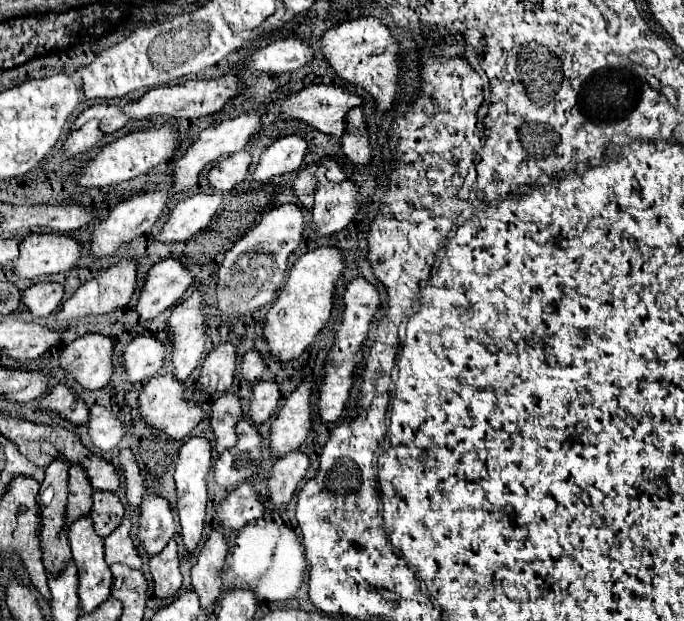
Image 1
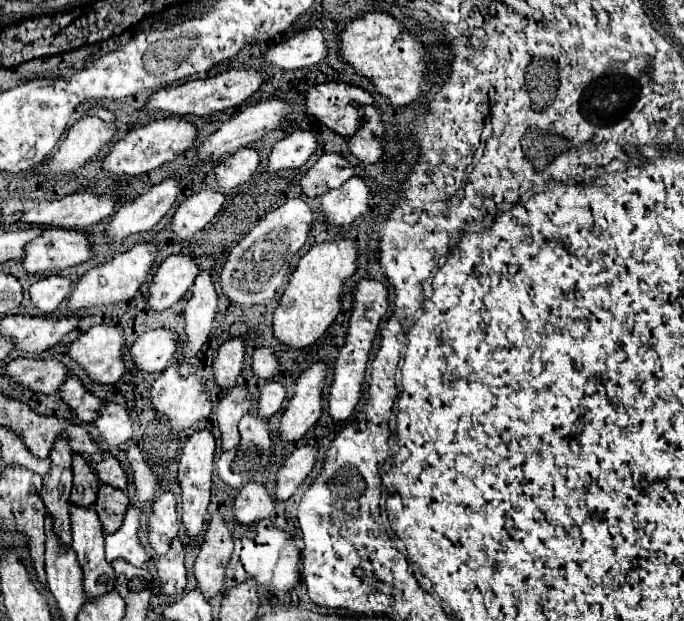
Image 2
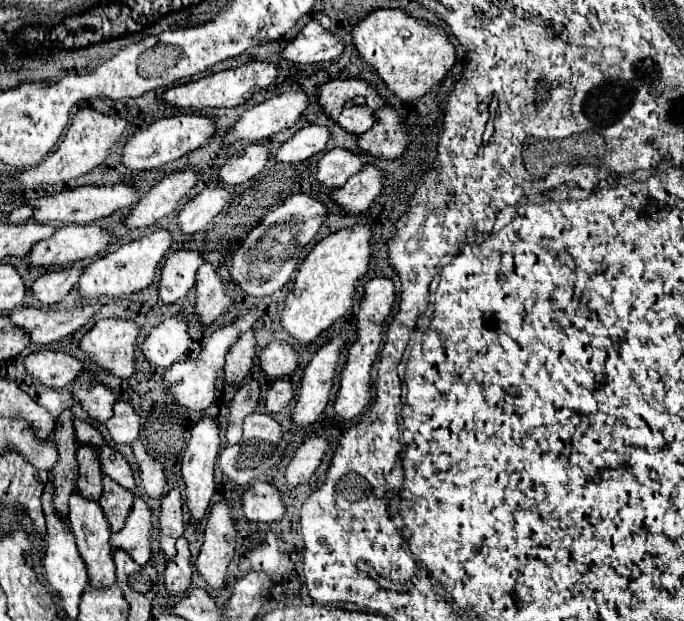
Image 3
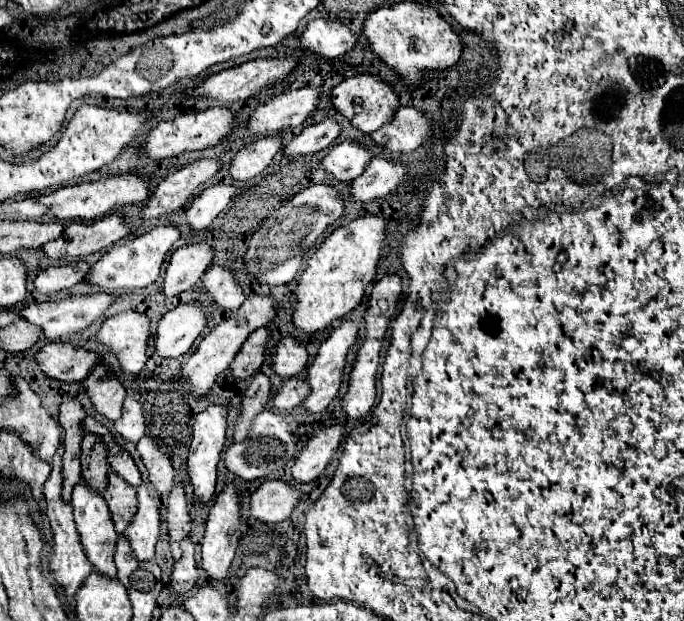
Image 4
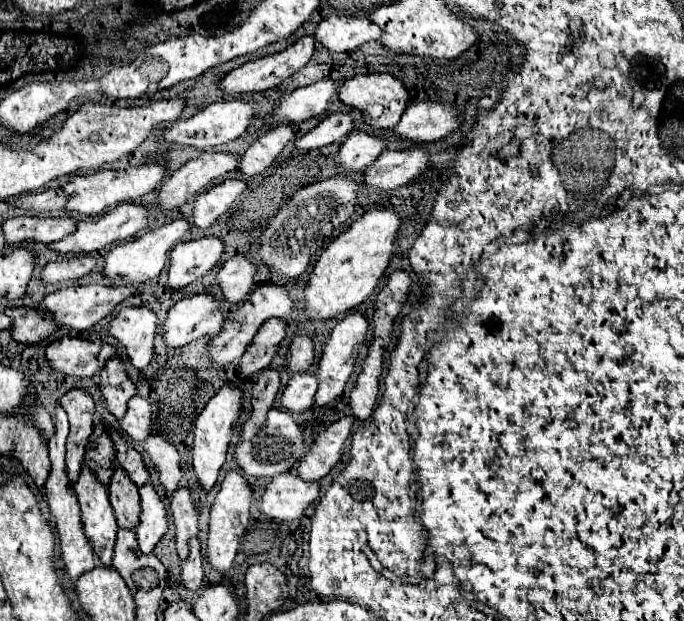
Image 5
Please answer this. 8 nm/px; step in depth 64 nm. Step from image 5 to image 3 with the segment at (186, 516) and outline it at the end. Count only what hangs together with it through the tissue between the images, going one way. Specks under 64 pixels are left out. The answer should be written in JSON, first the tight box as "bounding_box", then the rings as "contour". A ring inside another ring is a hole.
{"bounding_box":[158,490,184,558],"contour":[[[170,490],[162,502],[160,502],[160,514],[158,514],[158,544],[162,554],[168,558],[174,558],[174,542],[176,538],[182,536],[184,532],[184,522],[182,522],[182,500],[178,490]]]}

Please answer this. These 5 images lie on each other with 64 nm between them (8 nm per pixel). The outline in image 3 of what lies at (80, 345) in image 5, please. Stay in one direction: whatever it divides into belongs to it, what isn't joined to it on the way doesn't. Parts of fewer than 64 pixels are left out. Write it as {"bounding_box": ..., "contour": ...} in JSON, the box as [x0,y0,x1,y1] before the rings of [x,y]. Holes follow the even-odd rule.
{"bounding_box":[24,350,82,388],"contour":[[[40,350],[24,358],[24,368],[46,388],[66,388],[76,380],[82,364],[64,352]]]}

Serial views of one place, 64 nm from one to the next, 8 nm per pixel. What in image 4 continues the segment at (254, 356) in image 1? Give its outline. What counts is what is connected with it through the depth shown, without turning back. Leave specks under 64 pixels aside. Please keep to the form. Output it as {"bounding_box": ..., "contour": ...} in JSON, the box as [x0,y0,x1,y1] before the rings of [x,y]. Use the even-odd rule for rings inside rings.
{"bounding_box":[268,336,308,378],"contour":[[[292,336],[282,338],[276,346],[276,352],[270,354],[270,358],[268,358],[268,366],[280,378],[296,376],[298,372],[302,372],[302,368],[306,368],[306,362],[308,362],[306,348]]]}

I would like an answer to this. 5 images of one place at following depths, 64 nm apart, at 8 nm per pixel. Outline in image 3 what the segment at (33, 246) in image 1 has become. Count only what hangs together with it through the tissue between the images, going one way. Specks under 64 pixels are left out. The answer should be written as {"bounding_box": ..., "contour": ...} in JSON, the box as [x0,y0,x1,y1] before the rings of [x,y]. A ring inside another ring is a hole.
{"bounding_box":[30,226,112,266],"contour":[[[58,226],[54,234],[30,250],[30,266],[66,266],[100,254],[112,242],[112,234],[88,226]]]}

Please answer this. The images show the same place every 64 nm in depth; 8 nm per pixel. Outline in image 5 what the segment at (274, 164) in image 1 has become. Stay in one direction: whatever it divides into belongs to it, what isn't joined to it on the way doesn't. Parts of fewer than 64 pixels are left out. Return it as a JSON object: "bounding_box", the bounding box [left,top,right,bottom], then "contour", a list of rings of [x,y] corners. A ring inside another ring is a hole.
{"bounding_box":[294,114,354,150],"contour":[[[332,114],[324,118],[316,128],[306,132],[302,138],[298,138],[294,146],[300,150],[316,150],[320,146],[330,146],[348,136],[352,132],[352,126],[354,124],[350,114]]]}

